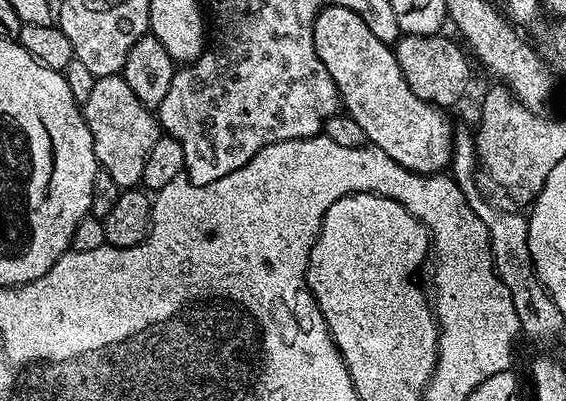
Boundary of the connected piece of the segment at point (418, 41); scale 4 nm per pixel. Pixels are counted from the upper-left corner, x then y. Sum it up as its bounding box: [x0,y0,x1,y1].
[393,33,471,107]

